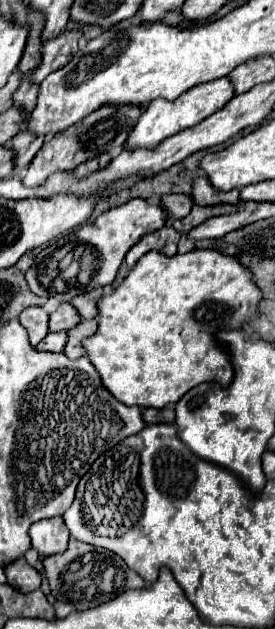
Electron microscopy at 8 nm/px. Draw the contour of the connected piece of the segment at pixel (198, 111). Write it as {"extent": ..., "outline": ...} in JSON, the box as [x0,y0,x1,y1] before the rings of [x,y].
{"extent":[123,77,233,151],"outline":[[[221,77],[217,81],[211,81],[207,85],[197,85],[195,89],[183,93],[183,97],[179,97],[179,101],[163,101],[163,99],[155,99],[147,105],[147,109],[141,113],[139,121],[135,123],[135,127],[131,129],[127,141],[123,143],[123,149],[127,151],[135,151],[135,149],[155,149],[155,145],[159,145],[161,141],[165,141],[167,137],[189,129],[197,123],[201,123],[203,119],[207,119],[209,115],[213,115],[215,111],[219,111],[229,99],[233,97],[233,85]]]}

